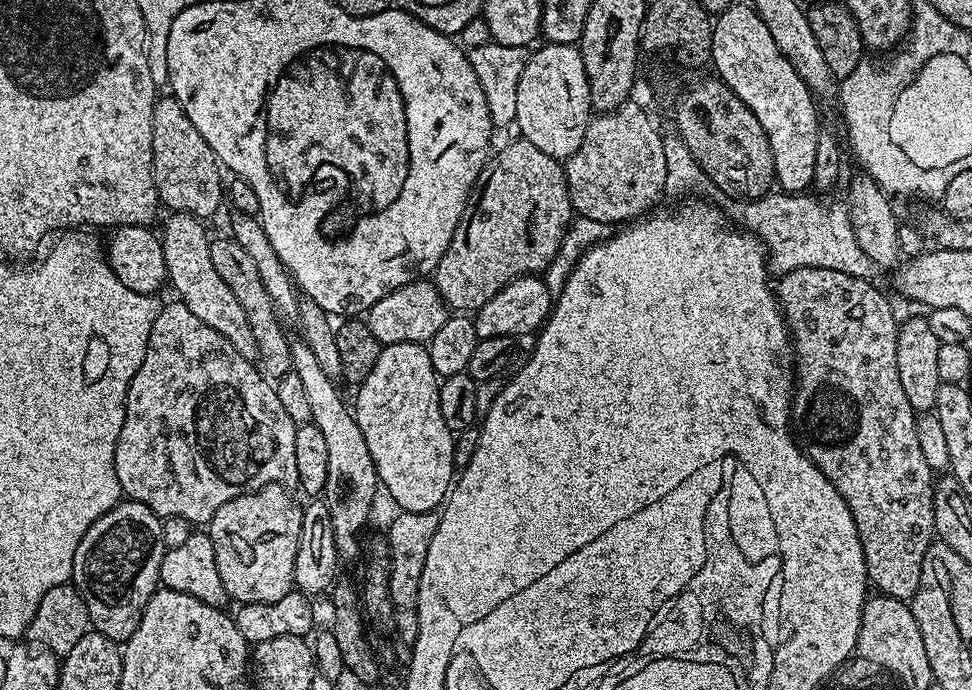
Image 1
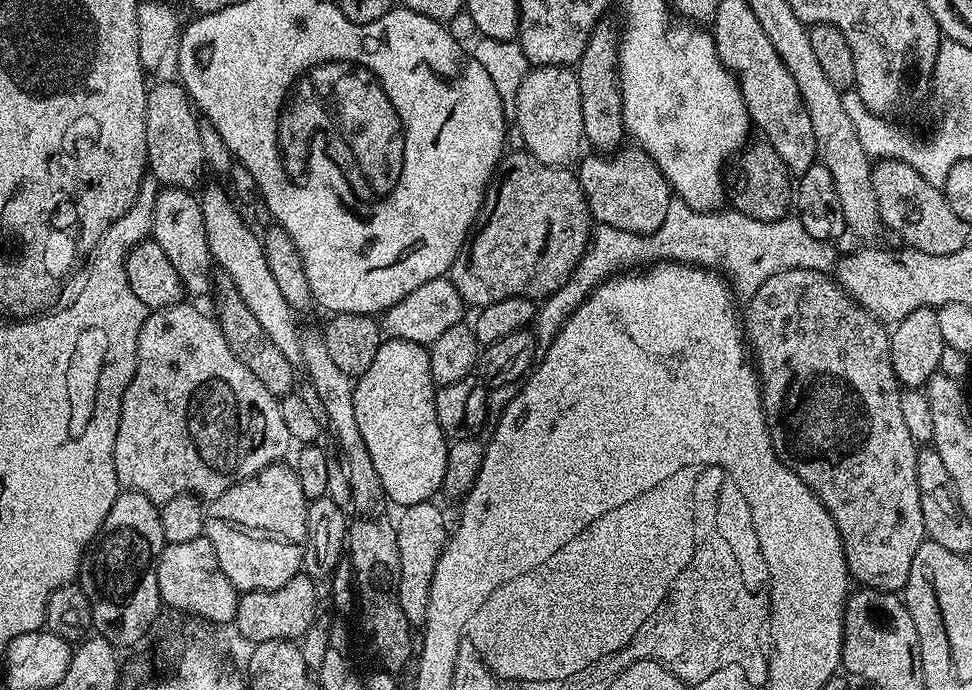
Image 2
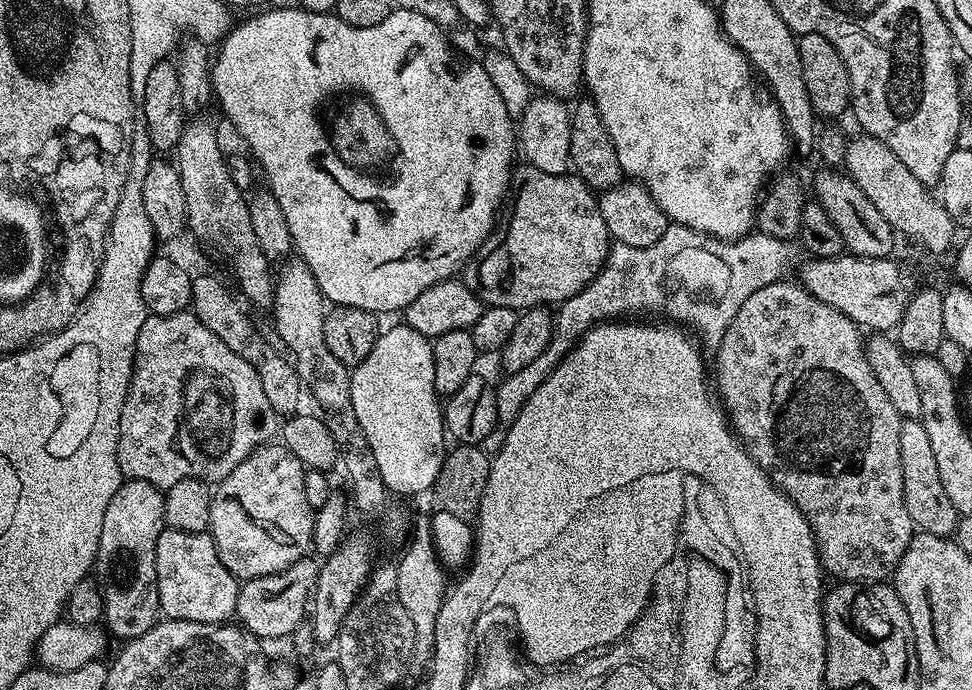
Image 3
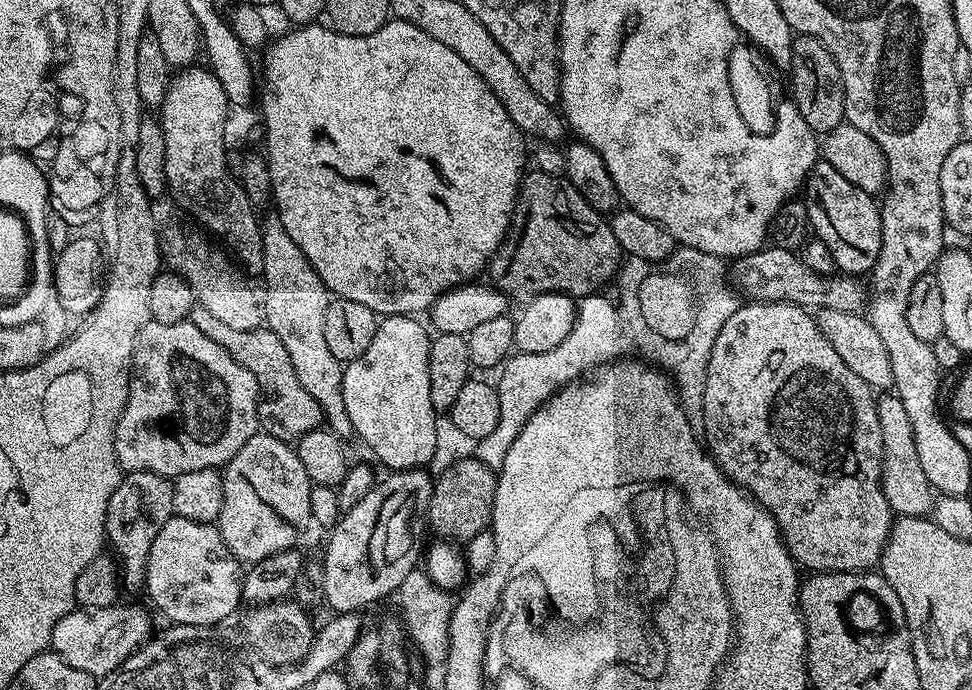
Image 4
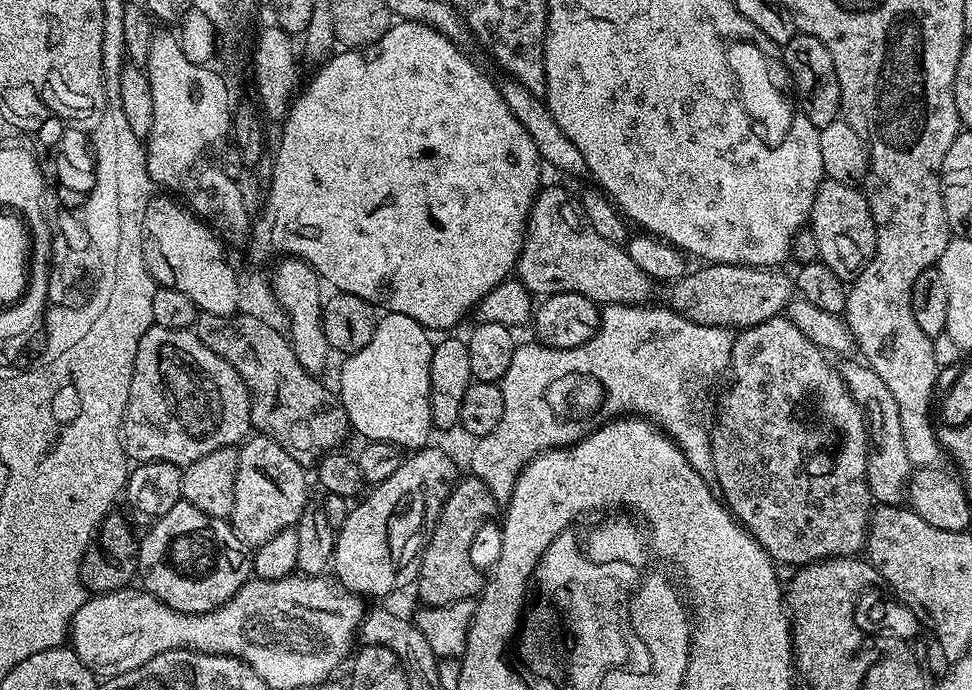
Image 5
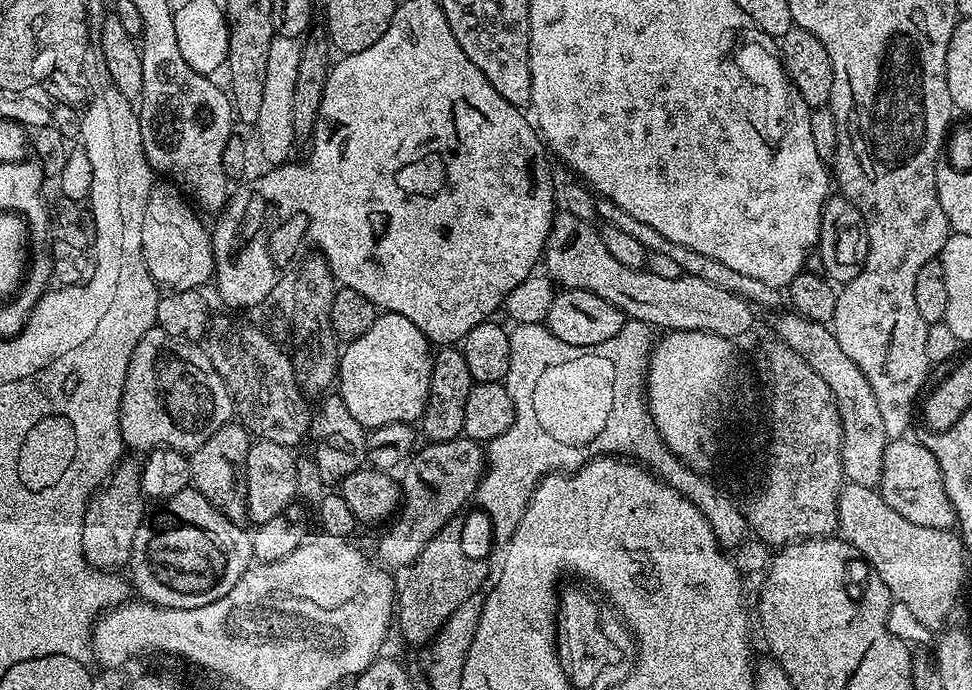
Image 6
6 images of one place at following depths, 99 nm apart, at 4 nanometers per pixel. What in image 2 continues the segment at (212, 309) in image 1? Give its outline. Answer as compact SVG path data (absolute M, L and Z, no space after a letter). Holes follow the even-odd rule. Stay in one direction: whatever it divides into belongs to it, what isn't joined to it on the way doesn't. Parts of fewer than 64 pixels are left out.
M161 187L156 194L152 215L151 239L162 246L166 258L170 258L178 278L182 278L185 293L189 297L209 295L212 292L214 265L206 242L206 222L202 222L202 206L199 199L187 188Z

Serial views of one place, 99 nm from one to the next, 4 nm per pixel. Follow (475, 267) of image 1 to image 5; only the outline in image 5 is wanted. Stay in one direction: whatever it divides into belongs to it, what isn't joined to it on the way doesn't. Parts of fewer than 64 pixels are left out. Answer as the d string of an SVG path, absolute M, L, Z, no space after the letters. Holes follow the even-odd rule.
M541 187L536 193L536 200L532 203L532 209L528 215L528 226L524 233L524 245L520 247L520 256L516 259L515 275L526 286L526 290L532 293L533 297L543 298L573 292L590 298L594 303L601 306L609 304L639 304L647 305L652 296L654 281L630 259L627 247L606 242L590 226L583 208L580 207L577 197L571 196L564 188Z

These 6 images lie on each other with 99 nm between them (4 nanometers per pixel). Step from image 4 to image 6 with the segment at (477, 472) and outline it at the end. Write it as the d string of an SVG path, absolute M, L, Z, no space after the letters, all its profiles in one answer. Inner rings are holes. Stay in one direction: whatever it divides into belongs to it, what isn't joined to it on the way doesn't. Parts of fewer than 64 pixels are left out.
M456 517L442 526L423 548L419 558L409 565L405 580L401 581L397 593L396 626L408 644L424 646L435 640L450 615L470 597L477 595L487 585L487 578L489 581L491 577L492 569L487 559L470 559L463 553L460 543L462 524L462 518Z

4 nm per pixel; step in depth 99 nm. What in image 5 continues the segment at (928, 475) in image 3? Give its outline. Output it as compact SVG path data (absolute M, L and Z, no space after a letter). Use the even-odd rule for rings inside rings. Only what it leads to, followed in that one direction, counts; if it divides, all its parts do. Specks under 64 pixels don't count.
M844 358L839 361L840 377L846 382L846 386L852 391L854 399L860 403L864 410L866 423L870 433L871 447L868 449L868 465L866 466L866 478L868 479L868 489L872 495L873 501L877 505L881 504L900 504L906 496L906 477L909 475L910 469L913 467L910 458L906 454L906 442L902 438L902 426L900 425L900 415L898 414L898 402L894 402L894 394L890 394L890 390L886 386L886 382L882 382L882 378L878 378L878 374L874 374L874 370L859 359L848 360L852 358Z

